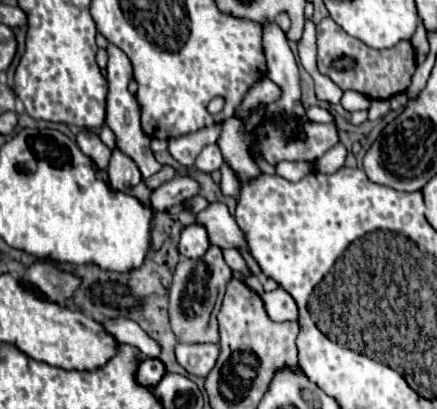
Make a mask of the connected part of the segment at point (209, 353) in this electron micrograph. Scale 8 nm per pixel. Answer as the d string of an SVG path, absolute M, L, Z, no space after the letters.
M178 343L176 345L178 363L192 375L206 377L218 359L218 345L214 343Z

